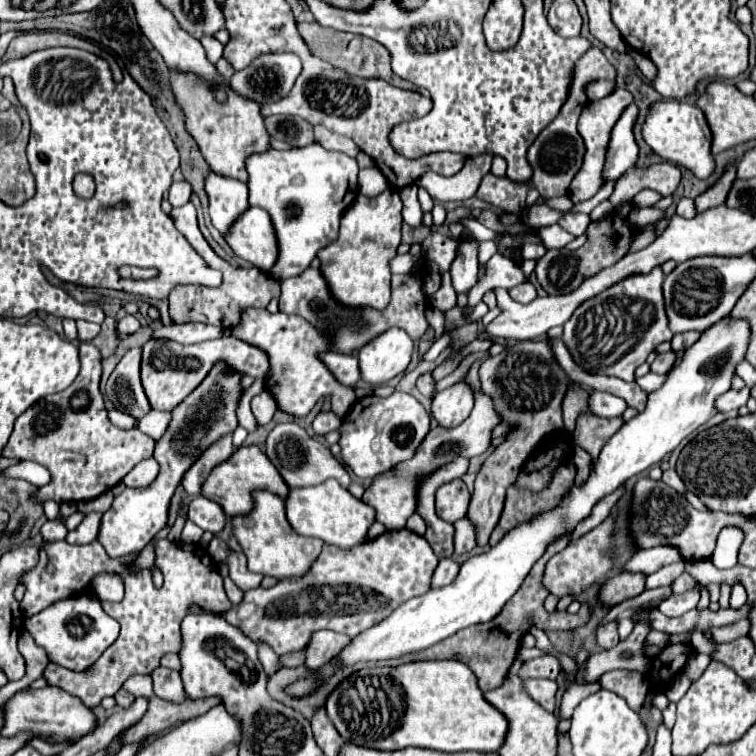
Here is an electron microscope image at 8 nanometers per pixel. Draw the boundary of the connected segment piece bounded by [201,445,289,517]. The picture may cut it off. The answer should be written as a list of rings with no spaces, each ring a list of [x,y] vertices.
[[[243,445],[231,455],[229,461],[221,463],[217,469],[211,471],[211,475],[203,483],[201,495],[217,501],[223,507],[223,511],[227,513],[227,517],[239,517],[239,515],[251,513],[251,509],[255,505],[253,491],[259,491],[259,489],[275,493],[281,499],[287,499],[287,493],[289,493],[287,483],[283,481],[283,477],[275,469],[275,465],[271,465],[265,451],[261,451],[257,445]]]

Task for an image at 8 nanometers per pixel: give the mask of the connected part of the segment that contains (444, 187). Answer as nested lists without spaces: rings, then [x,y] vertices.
[[[493,155],[467,159],[465,167],[453,177],[443,177],[429,171],[423,177],[419,177],[417,185],[425,187],[429,195],[437,201],[465,201],[475,195],[481,177],[491,169],[491,159]]]

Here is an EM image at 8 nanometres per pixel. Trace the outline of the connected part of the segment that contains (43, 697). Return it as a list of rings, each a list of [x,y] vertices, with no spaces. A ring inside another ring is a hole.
[[[51,685],[43,689],[29,687],[19,691],[5,703],[5,713],[7,715],[5,715],[5,725],[1,729],[1,737],[13,737],[15,733],[29,731],[35,737],[45,739],[47,743],[53,745],[73,745],[75,741],[79,741],[81,737],[91,733],[91,729],[97,727],[97,717],[93,715],[91,709],[87,709],[87,705],[83,705],[83,701]]]

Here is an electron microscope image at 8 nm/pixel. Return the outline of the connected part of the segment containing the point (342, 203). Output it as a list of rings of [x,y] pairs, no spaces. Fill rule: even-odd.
[[[321,145],[303,149],[257,153],[247,159],[249,203],[263,207],[275,225],[279,241],[279,259],[271,277],[283,281],[303,273],[317,251],[337,239],[339,219],[357,195],[357,161],[339,151],[327,151]]]

